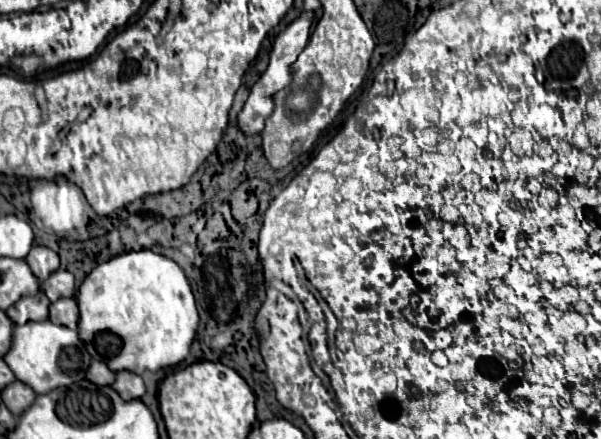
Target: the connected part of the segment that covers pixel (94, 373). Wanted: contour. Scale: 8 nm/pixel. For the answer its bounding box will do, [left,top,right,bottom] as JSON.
[86,361,116,385]

